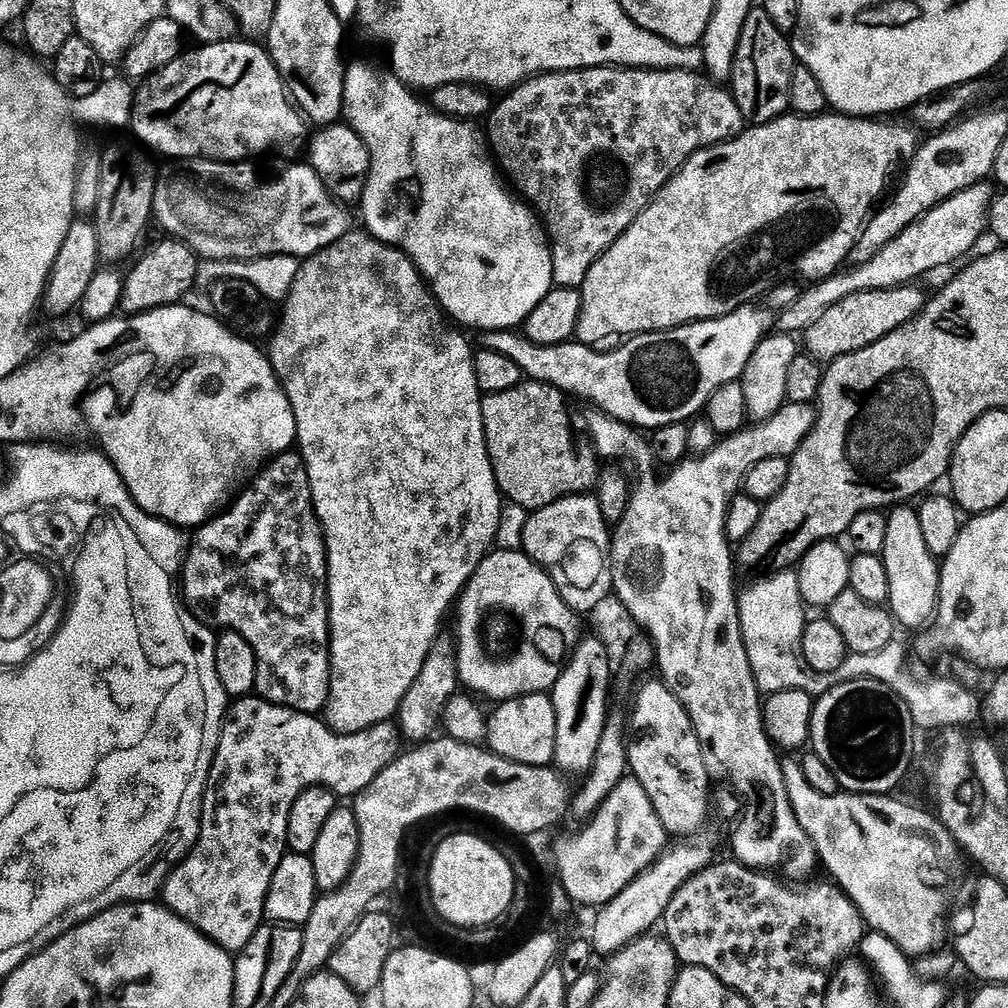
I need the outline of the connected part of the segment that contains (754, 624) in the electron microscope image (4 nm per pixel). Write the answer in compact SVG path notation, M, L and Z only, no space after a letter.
M776 570L773 576L739 593L740 625L750 658L750 670L761 693L771 694L782 690L820 688L825 679L804 661L802 634L806 623L806 605L800 593L800 578L792 570Z

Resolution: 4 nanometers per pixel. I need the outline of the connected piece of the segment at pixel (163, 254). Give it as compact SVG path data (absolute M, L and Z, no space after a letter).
M164 238L161 244L156 244L132 269L129 270L128 276L123 277L124 289L122 290L122 298L120 299L119 311L125 317L131 318L140 316L144 312L153 312L159 308L165 308L171 304L181 303L185 299L184 295L188 291L196 288L196 272L199 269L201 261L198 259L192 249L184 245L183 240L175 238Z

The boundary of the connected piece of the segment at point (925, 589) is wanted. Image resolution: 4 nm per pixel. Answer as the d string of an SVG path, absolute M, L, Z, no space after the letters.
M897 506L887 513L886 546L882 559L886 566L886 578L890 580L887 607L897 625L904 628L920 628L931 621L936 612L936 600L940 596L940 564L937 557L926 550L926 538L922 534L922 522L912 506Z

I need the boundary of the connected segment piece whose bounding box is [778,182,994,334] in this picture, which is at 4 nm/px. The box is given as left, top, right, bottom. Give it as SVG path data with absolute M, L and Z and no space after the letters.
M981 182L961 192L955 192L949 200L931 208L925 216L902 230L902 234L898 234L894 242L874 254L870 262L849 267L849 272L840 270L835 275L806 287L808 289L778 316L779 331L784 334L803 333L811 324L818 322L818 318L822 318L822 314L830 310L834 302L842 302L842 298L850 298L850 294L903 288L919 281L916 279L927 272L936 272L955 260L963 261L963 256L979 242L980 235L986 232L988 210L994 199L991 187L993 188L991 183Z

